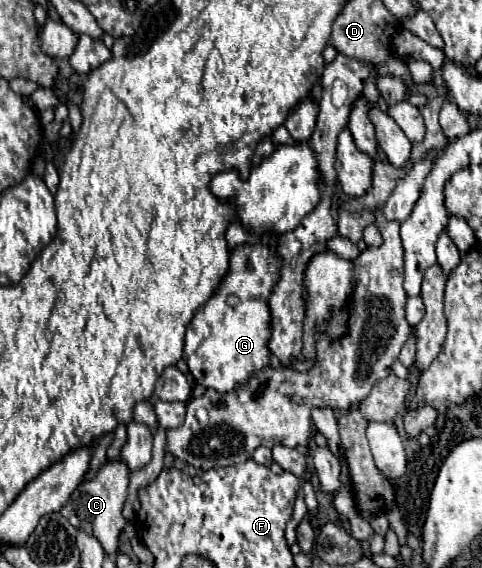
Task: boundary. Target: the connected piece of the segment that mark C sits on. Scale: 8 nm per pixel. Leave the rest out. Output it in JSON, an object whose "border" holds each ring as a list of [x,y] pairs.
{"border":[[[120,456],[112,458],[112,460],[106,460],[98,472],[94,474],[94,478],[82,482],[74,494],[70,496],[70,500],[66,502],[66,506],[62,506],[60,514],[70,520],[72,526],[76,528],[84,528],[86,532],[94,534],[104,552],[116,552],[118,550],[118,538],[127,521],[122,518],[122,506],[126,502],[126,494],[128,494],[128,466],[124,466],[124,462],[120,462]]]}

